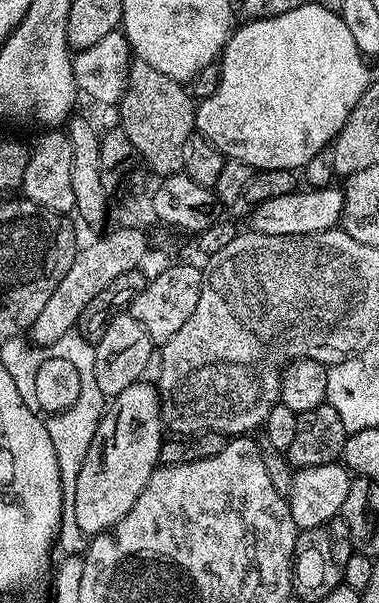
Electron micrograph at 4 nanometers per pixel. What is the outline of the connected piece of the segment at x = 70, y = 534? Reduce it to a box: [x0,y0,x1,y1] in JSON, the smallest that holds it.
[45,334,108,557]

